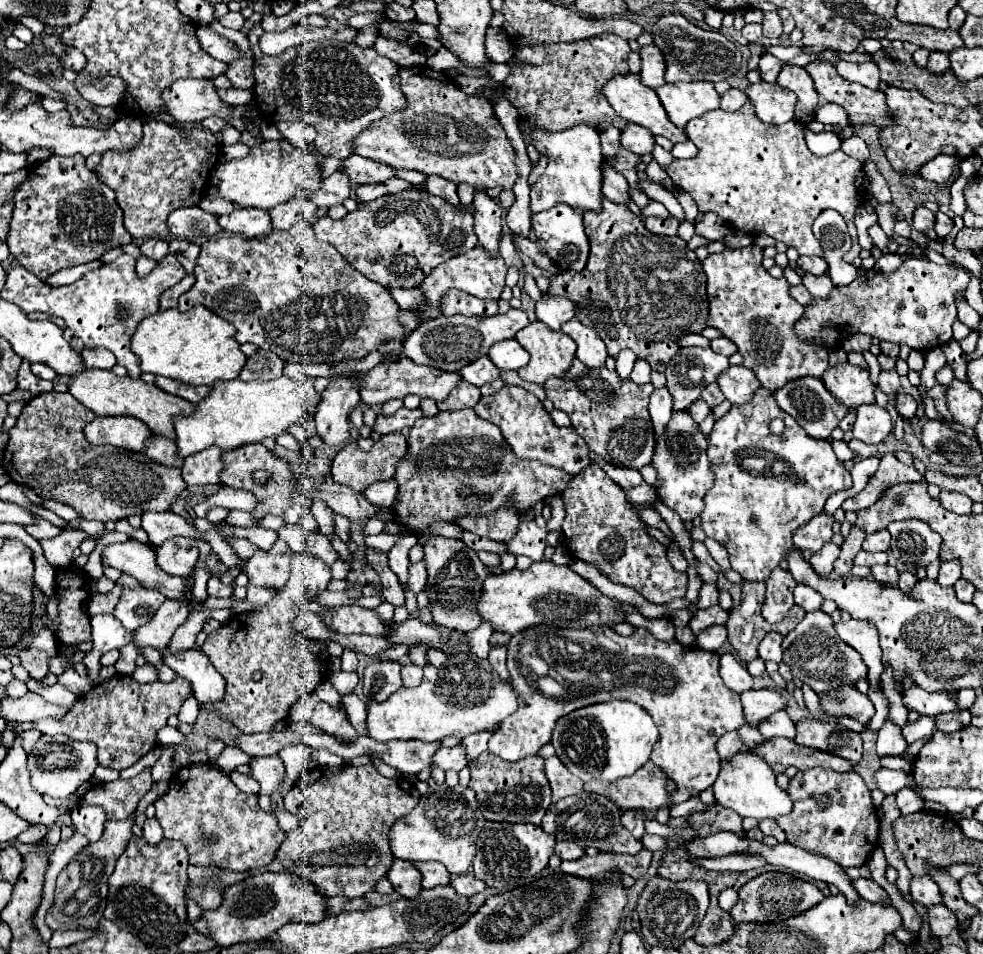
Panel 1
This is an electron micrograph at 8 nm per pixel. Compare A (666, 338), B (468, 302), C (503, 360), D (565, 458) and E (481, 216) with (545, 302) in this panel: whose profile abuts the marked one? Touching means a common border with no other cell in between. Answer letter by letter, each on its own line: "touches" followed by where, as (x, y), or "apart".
A: touches (565, 297)
B: apart
C: apart
D: apart
E: apart

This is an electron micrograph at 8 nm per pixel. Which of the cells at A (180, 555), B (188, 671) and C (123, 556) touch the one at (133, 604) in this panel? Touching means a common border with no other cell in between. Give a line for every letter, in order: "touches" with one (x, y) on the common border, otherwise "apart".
A: apart
B: apart
C: touches (158, 590)

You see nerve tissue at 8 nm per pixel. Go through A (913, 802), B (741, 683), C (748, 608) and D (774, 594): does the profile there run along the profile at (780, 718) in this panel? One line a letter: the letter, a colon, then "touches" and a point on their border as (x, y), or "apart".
A: apart
B: apart
C: apart
D: apart

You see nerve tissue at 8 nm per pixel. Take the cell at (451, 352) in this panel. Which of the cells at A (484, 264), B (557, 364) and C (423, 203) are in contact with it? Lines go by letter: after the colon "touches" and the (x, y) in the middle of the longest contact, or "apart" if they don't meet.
A: touches (415, 329)
B: touches (522, 329)
C: apart

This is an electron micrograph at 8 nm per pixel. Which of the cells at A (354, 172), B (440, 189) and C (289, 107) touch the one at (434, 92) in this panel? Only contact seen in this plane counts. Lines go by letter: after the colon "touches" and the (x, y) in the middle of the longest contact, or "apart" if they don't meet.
A: touches (373, 161)
B: touches (443, 177)
C: touches (384, 115)

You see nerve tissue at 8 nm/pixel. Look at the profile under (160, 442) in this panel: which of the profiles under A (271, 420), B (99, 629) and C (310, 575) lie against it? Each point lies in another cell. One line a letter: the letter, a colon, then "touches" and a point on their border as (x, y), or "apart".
A: touches (176, 451)
B: apart
C: apart

